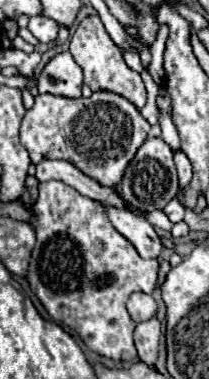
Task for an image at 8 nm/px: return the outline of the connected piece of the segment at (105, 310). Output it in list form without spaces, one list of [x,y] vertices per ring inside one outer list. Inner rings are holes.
[[[57,180],[39,182],[39,200],[35,202],[33,212],[35,212],[35,218],[29,224],[37,234],[37,244],[31,252],[27,280],[31,290],[43,302],[49,316],[55,322],[67,324],[71,330],[75,330],[81,336],[81,340],[87,344],[89,350],[105,358],[111,358],[111,360],[135,358],[137,352],[133,346],[133,330],[137,324],[131,320],[125,308],[125,302],[137,290],[151,292],[155,288],[159,262],[143,260],[137,254],[135,246],[111,226],[101,204],[77,194],[77,190],[73,190],[71,186],[65,186],[63,182],[57,182]]]

